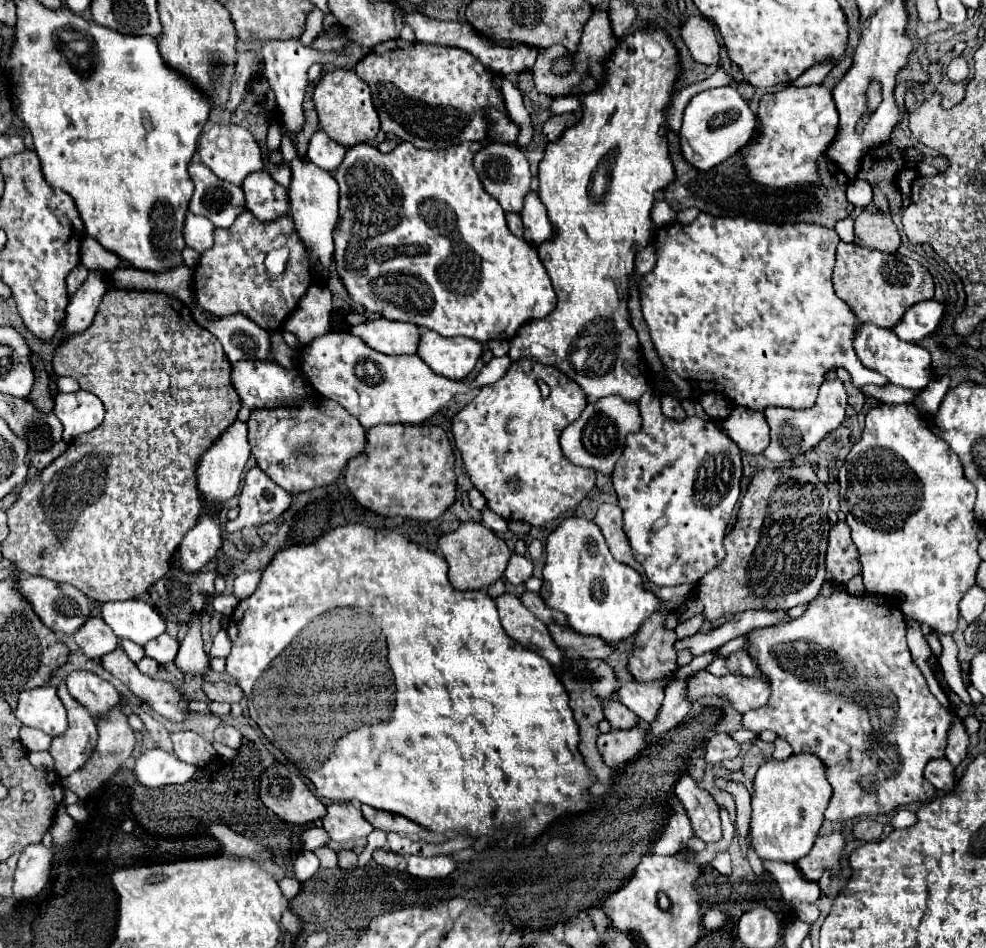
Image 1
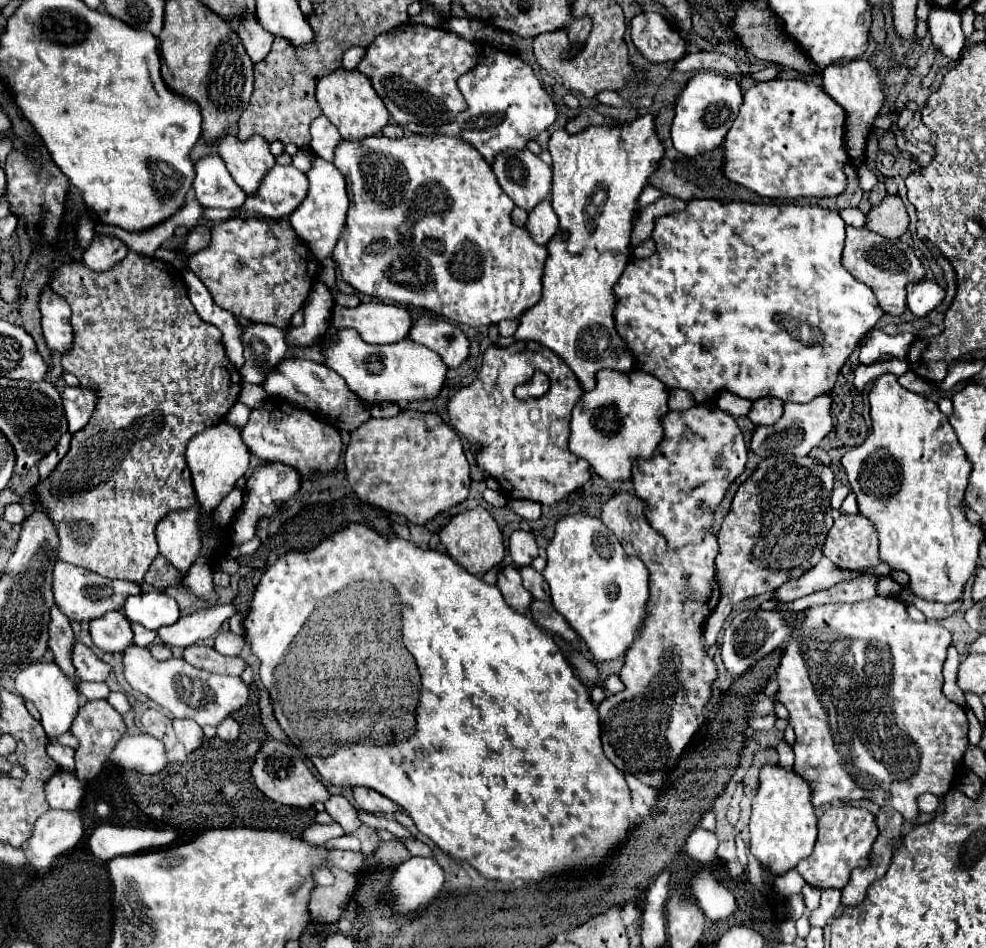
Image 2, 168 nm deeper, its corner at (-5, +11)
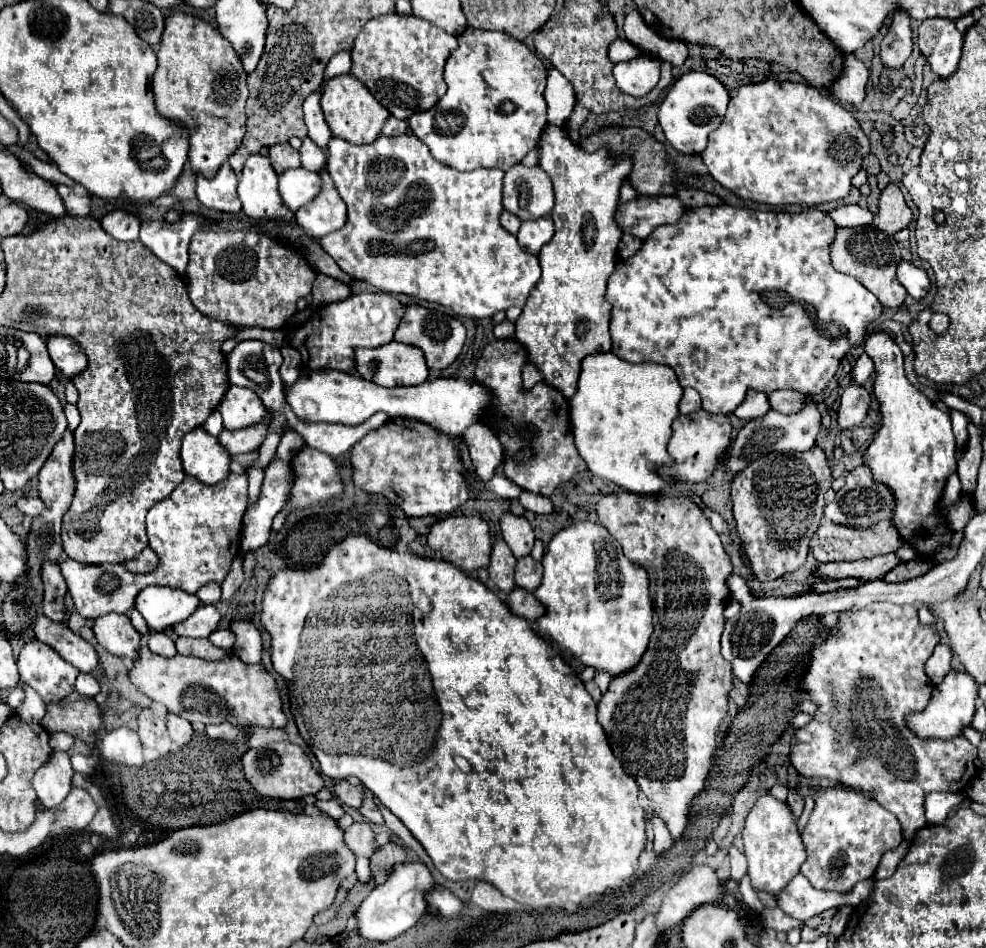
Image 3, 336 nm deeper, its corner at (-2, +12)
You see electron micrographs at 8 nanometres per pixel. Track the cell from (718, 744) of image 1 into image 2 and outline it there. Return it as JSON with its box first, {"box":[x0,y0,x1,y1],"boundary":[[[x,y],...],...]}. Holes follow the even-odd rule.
{"box":[753,597,969,823],"boundary":[[[873,597],[869,601],[861,601],[861,603],[833,603],[833,605],[819,605],[819,607],[811,607],[807,613],[805,623],[801,625],[799,631],[793,631],[787,643],[787,649],[781,657],[781,667],[777,669],[777,683],[779,683],[779,693],[775,697],[759,697],[759,701],[755,701],[753,705],[753,713],[755,715],[769,715],[775,709],[775,699],[781,701],[791,715],[791,725],[795,729],[797,741],[793,745],[793,753],[795,753],[795,773],[801,775],[809,787],[813,789],[813,807],[821,807],[825,803],[831,801],[851,801],[851,799],[871,799],[873,803],[881,805],[881,807],[891,807],[895,811],[901,813],[903,821],[911,823],[917,815],[917,797],[923,793],[937,793],[937,795],[945,795],[957,777],[957,767],[963,767],[963,755],[965,755],[965,747],[969,745],[967,741],[967,731],[969,731],[969,721],[965,711],[949,701],[941,687],[943,687],[943,675],[941,675],[941,667],[945,663],[947,657],[947,647],[951,645],[951,633],[941,627],[937,621],[913,621],[907,613],[907,607],[903,601],[899,601],[897,597]]]}

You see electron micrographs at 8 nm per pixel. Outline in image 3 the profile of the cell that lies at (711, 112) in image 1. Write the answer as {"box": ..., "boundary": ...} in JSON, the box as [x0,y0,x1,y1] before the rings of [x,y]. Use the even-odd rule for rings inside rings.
{"box":[658,72,730,154],"boundary":[[[686,72],[668,90],[658,108],[658,122],[670,146],[684,154],[702,154],[708,144],[708,134],[716,130],[726,114],[730,102],[728,88],[706,72]]]}

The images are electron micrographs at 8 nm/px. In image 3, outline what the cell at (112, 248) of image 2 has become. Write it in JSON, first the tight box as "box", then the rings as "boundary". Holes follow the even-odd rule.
{"box":[100,210,140,242],"boundary":[[[114,210],[100,220],[100,226],[110,238],[122,240],[122,242],[132,242],[138,238],[140,220],[136,214],[130,214],[124,210]]]}

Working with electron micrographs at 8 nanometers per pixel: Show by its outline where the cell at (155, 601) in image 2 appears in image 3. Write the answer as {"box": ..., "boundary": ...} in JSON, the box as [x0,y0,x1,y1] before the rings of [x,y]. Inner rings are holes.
{"box":[134,586,198,632],"boundary":[[[150,586],[146,590],[142,590],[136,596],[136,604],[134,608],[144,616],[144,620],[148,622],[148,626],[156,632],[164,632],[166,628],[170,628],[172,624],[178,624],[182,620],[186,620],[196,608],[198,608],[198,598],[190,596],[182,590],[170,590],[168,586]]]}

